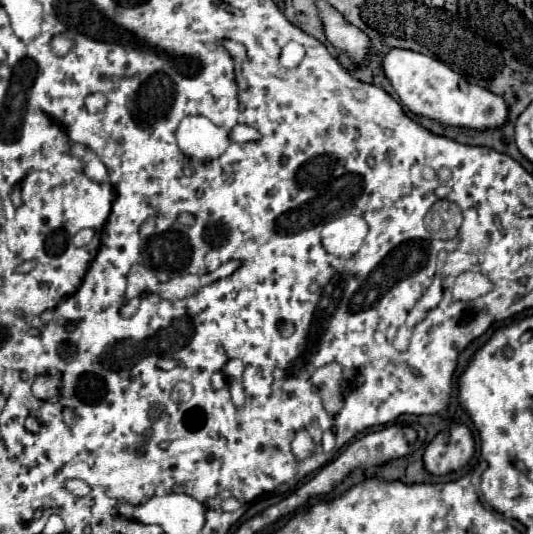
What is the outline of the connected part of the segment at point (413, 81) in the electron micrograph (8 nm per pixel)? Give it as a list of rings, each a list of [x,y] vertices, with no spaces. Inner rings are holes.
[[[390,48],[382,56],[382,70],[400,96],[400,102],[414,114],[428,116],[446,126],[464,126],[474,130],[498,128],[506,120],[506,106],[500,96],[476,84],[468,84],[458,72],[432,56],[404,48]]]

